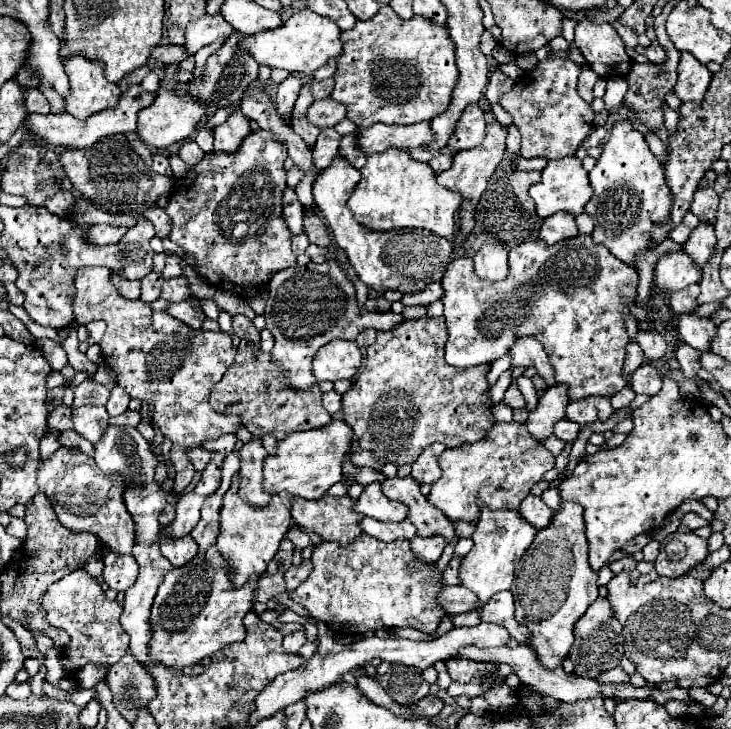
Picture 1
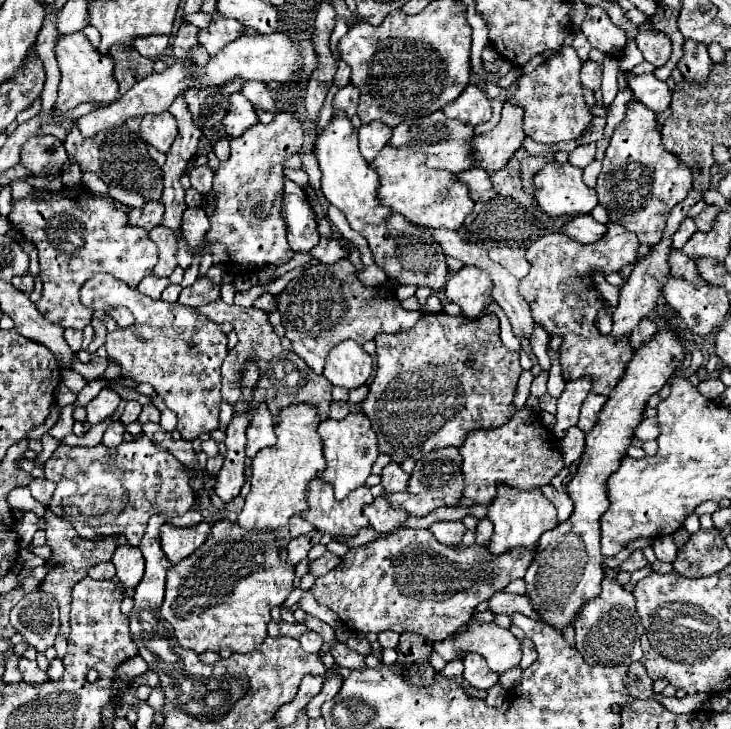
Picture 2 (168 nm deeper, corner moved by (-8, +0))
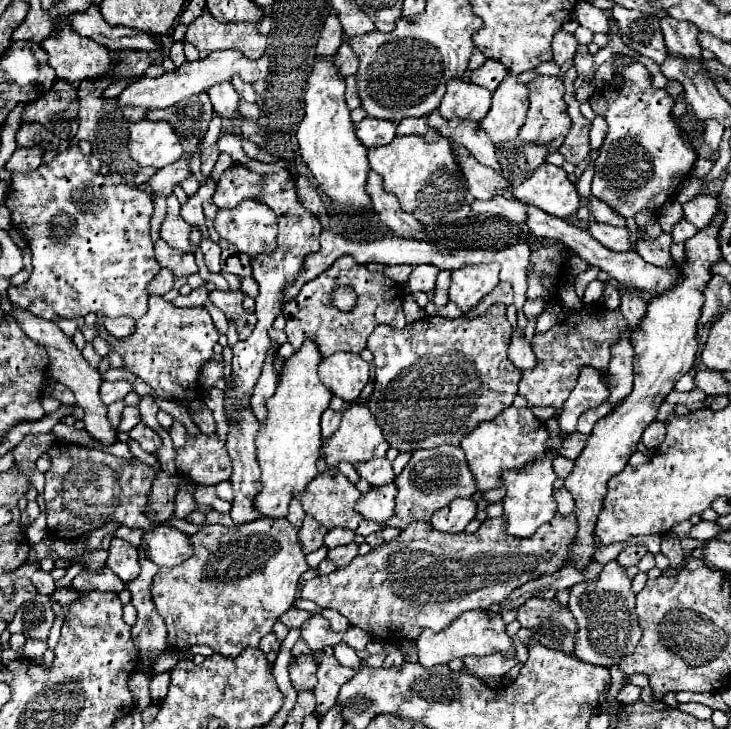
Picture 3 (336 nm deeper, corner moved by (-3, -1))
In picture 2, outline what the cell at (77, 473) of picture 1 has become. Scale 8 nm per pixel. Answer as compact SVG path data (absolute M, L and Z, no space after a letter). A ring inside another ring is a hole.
M140 436L138 440L132 440L132 442L122 442L114 450L106 448L104 444L98 444L94 448L62 444L56 448L52 458L44 464L44 472L46 472L48 480L56 482L56 492L54 492L48 508L54 514L68 520L76 528L78 536L82 536L82 538L124 534L130 546L138 546L144 536L146 522L152 514L162 512L162 514L166 514L166 518L170 522L172 516L180 516L194 506L194 492L188 484L188 472L186 472L184 464L180 460L176 460L172 456L172 452L168 452L166 448L152 444L152 440L148 440L148 436ZM76 460L90 460L90 466L80 468L80 464Z

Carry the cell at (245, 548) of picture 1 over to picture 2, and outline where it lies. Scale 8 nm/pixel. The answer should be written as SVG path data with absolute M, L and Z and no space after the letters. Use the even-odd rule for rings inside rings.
M294 404L284 408L276 420L276 436L278 442L272 448L264 448L252 460L252 476L250 476L250 492L246 496L246 504L238 514L238 526L246 530L272 530L276 532L278 548L286 548L290 542L288 520L302 510L306 504L306 484L314 478L318 470L326 468L322 456L322 442L318 438L318 412L310 404Z

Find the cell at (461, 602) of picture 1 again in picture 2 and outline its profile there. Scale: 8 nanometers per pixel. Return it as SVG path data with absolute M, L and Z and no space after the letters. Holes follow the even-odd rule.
M496 592L488 600L488 610L492 614L514 614L514 612L520 612L524 616L538 618L536 612L530 606L528 596L518 596L518 594L508 594L508 592Z

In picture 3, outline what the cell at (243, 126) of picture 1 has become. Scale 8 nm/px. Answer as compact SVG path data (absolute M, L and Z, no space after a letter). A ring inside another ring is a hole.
M229 81L221 83L221 85L213 85L213 89L207 91L215 111L225 117L225 119L233 119L237 117L237 103L239 103L239 95L237 91L233 89L233 85Z

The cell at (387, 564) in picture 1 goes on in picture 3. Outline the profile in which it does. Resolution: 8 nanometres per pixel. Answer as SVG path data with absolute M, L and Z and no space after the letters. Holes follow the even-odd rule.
M555 513L551 523L541 525L537 533L529 539L509 537L505 533L505 517L485 519L475 533L447 535L435 531L427 521L415 521L401 535L389 543L373 547L367 555L357 555L349 565L329 573L317 575L315 579L301 583L301 597L311 599L325 609L335 609L349 619L353 627L367 631L369 635L397 643L403 639L417 639L423 629L441 631L453 619L469 609L489 609L495 603L503 603L511 591L527 581L539 579L541 575L551 575L565 567L569 557L569 545L577 537L575 515Z

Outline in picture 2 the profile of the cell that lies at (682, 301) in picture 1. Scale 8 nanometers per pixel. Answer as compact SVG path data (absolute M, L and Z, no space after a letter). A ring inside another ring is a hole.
M672 250L672 254L670 254L670 268L672 268L672 276L678 276L682 280L698 282L698 278L700 278L696 264L678 250Z

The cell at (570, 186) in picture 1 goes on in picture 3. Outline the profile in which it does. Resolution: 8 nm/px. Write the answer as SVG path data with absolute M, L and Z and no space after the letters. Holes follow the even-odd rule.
M543 163L529 179L513 187L513 195L521 203L529 203L561 219L567 219L579 207L579 195L567 173L549 163Z

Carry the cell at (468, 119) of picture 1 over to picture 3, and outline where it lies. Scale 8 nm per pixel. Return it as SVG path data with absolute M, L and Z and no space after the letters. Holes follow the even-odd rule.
M449 81L449 89L439 105L443 119L473 119L481 121L491 105L491 91L467 81Z

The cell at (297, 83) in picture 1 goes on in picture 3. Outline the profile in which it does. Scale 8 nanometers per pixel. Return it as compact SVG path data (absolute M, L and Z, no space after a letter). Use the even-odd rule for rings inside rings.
M241 201L235 209L219 211L215 217L217 233L251 257L273 253L277 237L275 213L257 201Z

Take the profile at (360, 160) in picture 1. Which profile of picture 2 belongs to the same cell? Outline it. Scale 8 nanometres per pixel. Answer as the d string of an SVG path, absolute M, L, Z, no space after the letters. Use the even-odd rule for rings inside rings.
M382 122L364 124L358 130L358 140L360 140L360 152L362 152L362 156L368 162L372 162L376 158L376 154L388 144L390 134L392 134L392 128L382 124Z

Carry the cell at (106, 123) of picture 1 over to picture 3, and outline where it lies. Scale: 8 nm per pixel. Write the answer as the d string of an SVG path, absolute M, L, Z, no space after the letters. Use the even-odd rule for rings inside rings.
M225 49L225 51L213 51L207 59L199 59L199 61L187 61L185 65L177 67L173 73L165 73L157 79L151 77L141 77L137 81L133 81L119 97L117 103L119 107L125 105L133 105L133 107L145 107L145 109L159 109L159 107L171 107L177 105L179 101L183 101L189 95L195 93L203 93L209 87L221 83L221 81L231 81L233 75L239 75L245 83L255 83L257 79L265 79L269 73L269 55L265 53L261 59L251 61L247 59L241 51L237 49Z

